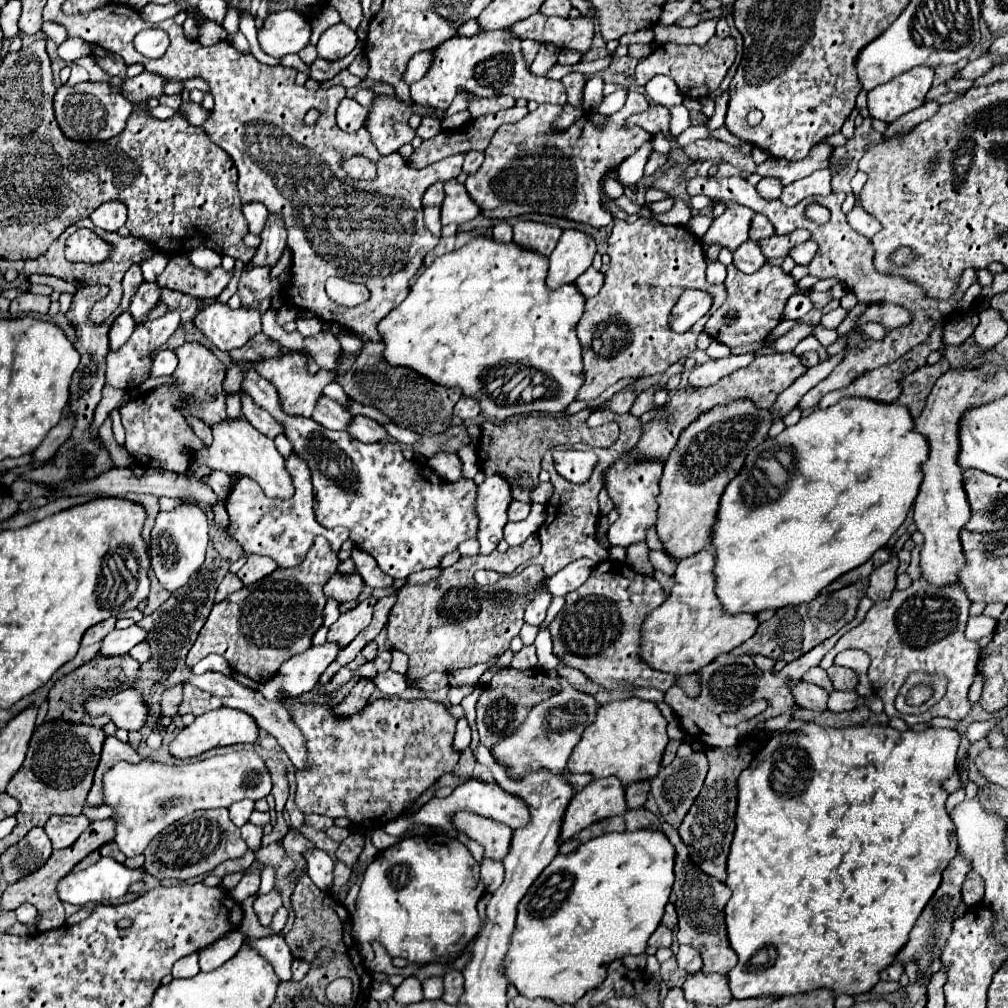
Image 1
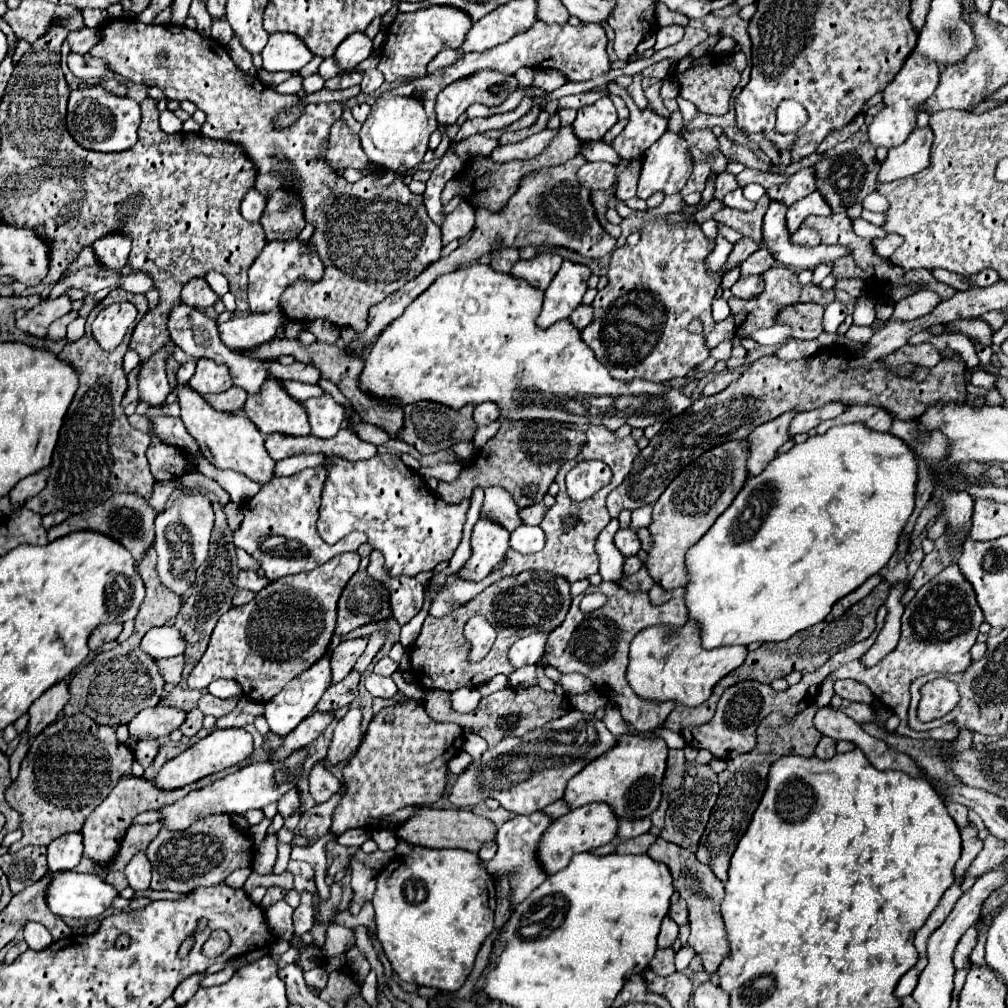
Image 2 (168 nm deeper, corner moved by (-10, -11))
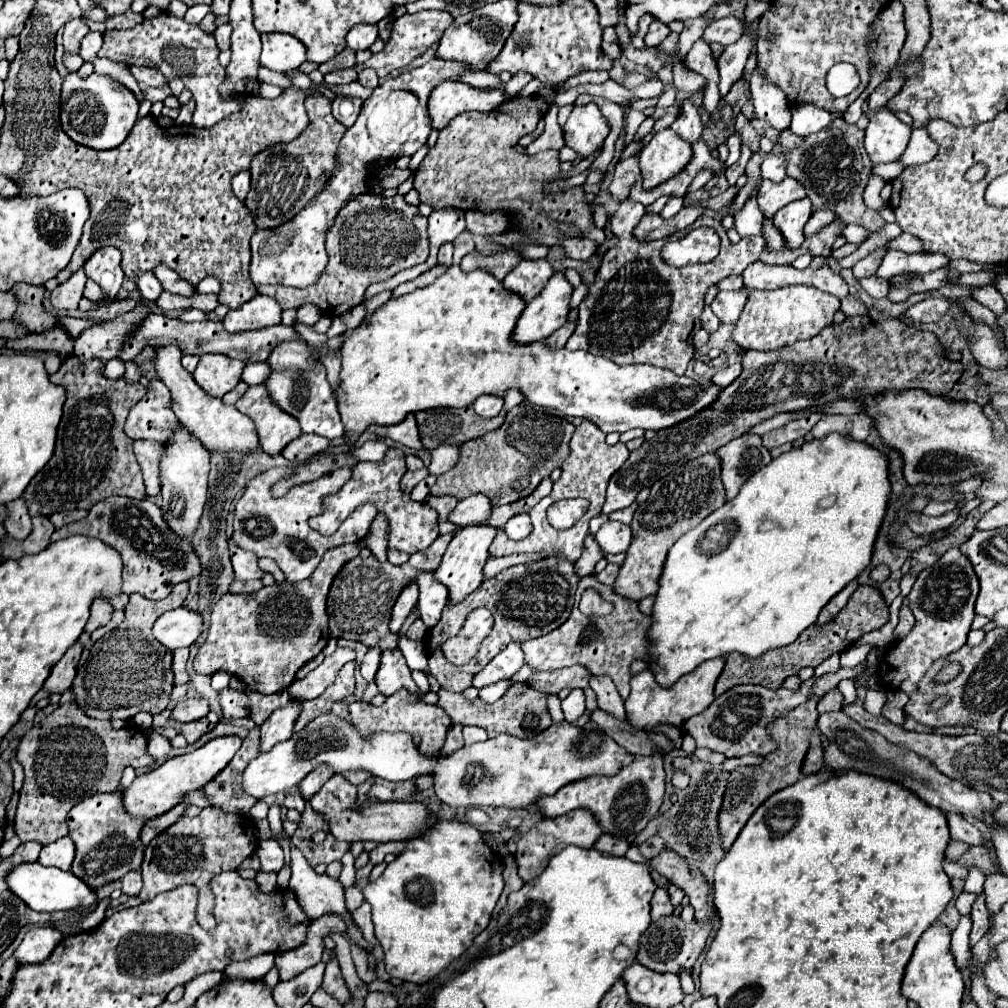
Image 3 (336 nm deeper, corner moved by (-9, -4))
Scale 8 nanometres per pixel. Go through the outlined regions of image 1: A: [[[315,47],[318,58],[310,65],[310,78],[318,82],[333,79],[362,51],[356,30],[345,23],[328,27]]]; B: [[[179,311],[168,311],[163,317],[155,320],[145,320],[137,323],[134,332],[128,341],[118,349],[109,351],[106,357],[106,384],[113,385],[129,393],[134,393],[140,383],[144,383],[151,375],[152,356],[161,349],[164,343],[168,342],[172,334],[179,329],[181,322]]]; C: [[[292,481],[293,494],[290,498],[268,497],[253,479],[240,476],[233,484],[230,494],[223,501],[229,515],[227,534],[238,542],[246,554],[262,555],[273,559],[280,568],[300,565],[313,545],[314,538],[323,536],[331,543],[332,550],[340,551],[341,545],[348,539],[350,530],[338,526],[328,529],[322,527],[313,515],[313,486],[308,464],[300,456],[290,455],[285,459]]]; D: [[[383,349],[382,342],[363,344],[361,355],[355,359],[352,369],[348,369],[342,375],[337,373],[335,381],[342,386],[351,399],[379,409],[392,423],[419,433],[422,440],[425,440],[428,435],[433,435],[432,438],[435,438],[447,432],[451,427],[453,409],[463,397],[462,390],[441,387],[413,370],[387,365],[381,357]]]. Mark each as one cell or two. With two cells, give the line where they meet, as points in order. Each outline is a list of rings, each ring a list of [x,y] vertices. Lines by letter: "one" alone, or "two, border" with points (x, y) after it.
A: two, border (359, 42), (348, 54), (341, 58), (333, 60), (318, 58)
B: one
C: one
D: one

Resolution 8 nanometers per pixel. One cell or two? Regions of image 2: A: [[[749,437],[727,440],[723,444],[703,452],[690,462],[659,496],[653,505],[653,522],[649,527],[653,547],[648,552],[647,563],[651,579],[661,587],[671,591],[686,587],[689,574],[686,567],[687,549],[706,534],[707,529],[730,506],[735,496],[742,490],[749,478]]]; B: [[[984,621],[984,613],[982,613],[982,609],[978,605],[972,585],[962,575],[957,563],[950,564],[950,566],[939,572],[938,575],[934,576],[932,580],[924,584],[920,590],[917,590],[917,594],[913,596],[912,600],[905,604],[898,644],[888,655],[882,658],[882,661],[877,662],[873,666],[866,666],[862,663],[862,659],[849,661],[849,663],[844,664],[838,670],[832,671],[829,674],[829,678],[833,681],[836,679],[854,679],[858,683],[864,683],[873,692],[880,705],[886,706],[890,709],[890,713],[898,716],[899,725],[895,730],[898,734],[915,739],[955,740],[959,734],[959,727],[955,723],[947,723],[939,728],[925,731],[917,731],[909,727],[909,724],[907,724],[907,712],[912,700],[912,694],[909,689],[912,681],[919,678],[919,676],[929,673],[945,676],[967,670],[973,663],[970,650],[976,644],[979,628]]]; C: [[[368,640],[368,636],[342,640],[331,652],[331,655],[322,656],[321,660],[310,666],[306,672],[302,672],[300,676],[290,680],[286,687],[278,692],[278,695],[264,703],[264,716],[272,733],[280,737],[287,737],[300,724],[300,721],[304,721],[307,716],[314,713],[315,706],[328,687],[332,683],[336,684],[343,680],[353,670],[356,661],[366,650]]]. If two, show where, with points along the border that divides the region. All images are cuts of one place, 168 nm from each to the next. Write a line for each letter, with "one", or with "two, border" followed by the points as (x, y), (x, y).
A: one
B: one
C: two, border (329, 655), (331, 669), (333, 682)

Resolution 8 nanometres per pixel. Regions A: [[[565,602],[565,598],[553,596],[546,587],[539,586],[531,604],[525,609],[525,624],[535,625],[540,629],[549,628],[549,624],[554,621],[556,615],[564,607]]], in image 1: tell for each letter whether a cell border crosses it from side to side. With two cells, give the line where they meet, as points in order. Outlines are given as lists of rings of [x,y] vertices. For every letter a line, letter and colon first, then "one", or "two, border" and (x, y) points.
A: two, border (553, 596), (545, 611), (544, 619), (539, 626)

